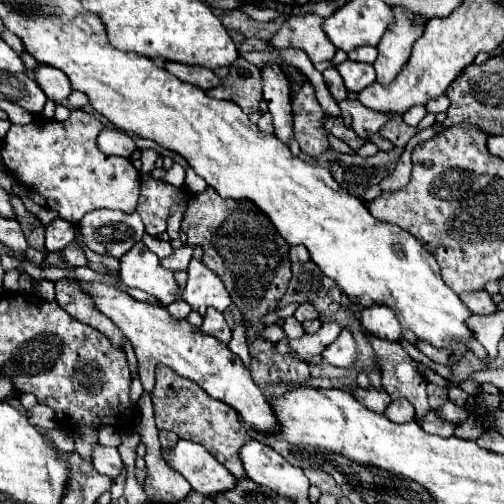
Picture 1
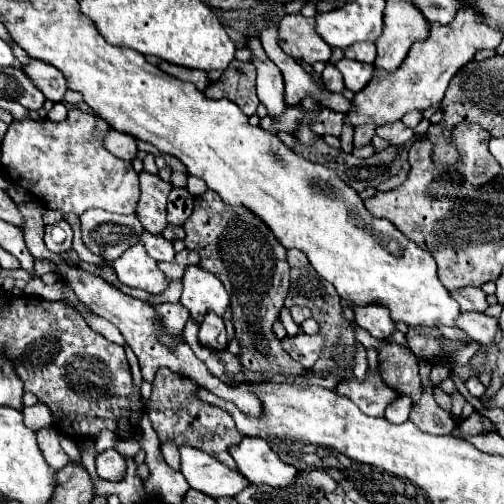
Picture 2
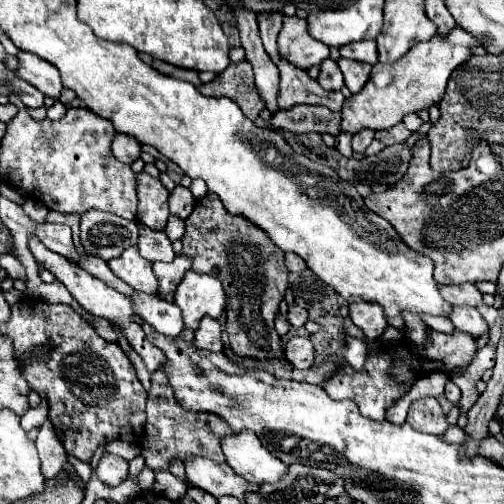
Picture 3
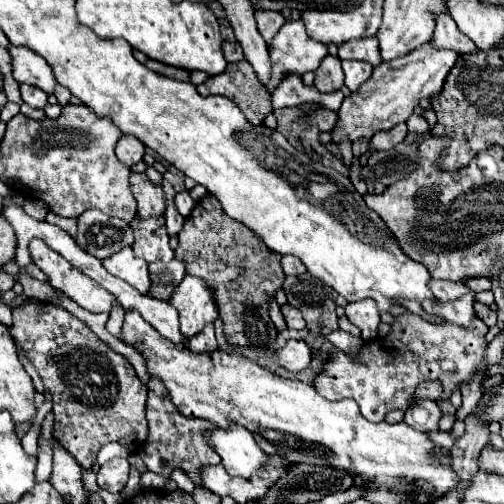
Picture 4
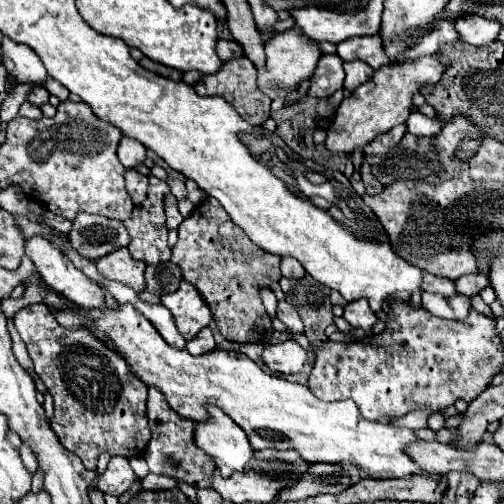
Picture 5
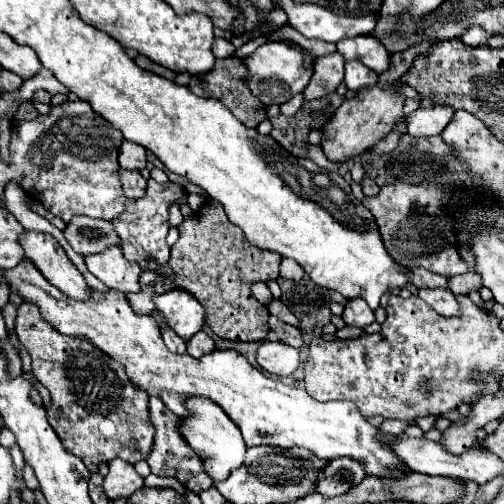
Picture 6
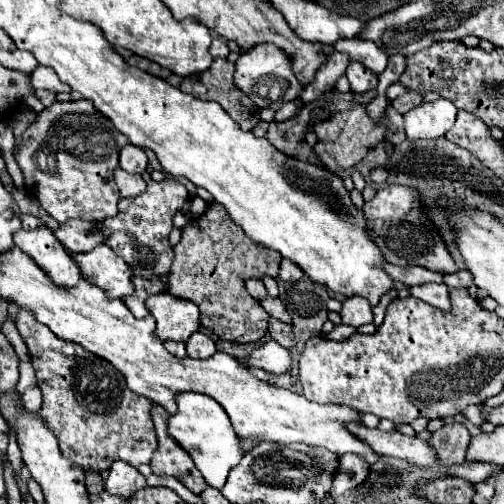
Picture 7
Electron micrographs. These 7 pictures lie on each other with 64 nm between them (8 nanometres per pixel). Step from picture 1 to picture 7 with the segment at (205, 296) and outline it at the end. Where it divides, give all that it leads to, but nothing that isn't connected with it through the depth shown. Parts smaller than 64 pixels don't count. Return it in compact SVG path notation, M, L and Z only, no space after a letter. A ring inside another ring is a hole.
M170 292L148 296L146 306L156 318L156 336L160 340L186 342L200 328L200 310L190 300L180 300Z

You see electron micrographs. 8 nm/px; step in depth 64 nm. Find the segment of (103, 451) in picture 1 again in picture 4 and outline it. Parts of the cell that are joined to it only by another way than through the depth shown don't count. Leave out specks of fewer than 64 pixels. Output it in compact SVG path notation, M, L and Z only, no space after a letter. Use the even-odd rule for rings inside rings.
M112 458L98 470L98 486L112 494L120 492L128 482L130 464L126 458Z

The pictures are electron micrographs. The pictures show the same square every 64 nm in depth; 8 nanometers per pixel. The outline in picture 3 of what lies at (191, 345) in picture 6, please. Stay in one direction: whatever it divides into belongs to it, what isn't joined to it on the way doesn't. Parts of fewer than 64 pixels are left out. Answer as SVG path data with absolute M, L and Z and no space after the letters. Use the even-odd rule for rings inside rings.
M204 316L204 320L200 322L200 328L196 330L194 344L196 344L196 348L202 348L202 350L222 352L224 344L222 344L222 326L220 326L220 322L216 318Z

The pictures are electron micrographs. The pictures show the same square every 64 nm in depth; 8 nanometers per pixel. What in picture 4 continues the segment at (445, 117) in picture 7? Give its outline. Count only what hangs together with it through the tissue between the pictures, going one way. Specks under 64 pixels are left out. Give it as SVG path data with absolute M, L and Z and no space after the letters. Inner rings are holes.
M412 114L406 124L408 124L408 130L416 132L416 134L426 134L430 130L428 122L424 120L424 116L418 116L418 114Z

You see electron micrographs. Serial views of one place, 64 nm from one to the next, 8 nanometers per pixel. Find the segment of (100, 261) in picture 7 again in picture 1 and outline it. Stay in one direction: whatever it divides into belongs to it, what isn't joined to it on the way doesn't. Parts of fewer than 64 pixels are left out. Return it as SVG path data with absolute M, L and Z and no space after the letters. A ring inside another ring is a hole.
M136 242L134 248L120 258L120 278L126 286L148 292L158 298L160 306L168 306L182 298L182 288L178 286L174 272L168 272L154 252L146 248L144 242Z

